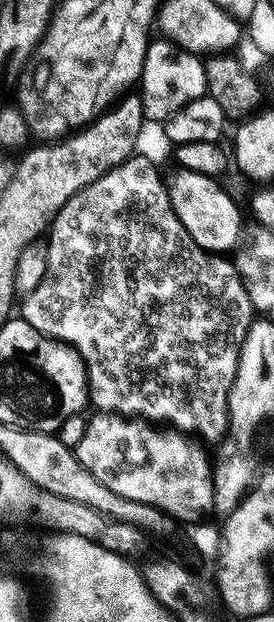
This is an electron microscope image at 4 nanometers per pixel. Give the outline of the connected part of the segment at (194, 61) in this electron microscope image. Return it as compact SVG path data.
M162 37L156 40L156 43L155 40L148 42L143 73L139 76L137 87L141 92L144 116L148 120L165 121L189 101L197 101L201 96L208 94L209 80L204 60L200 56L186 51L176 43L168 43Z

